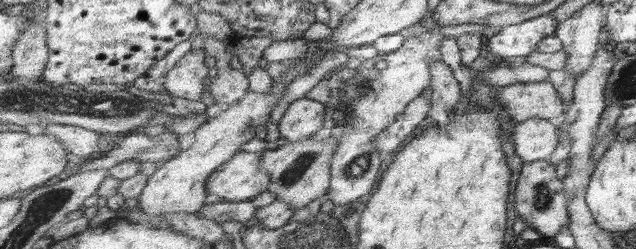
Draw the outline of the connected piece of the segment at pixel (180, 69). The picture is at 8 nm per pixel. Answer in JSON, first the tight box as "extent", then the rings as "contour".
{"extent":[165,48,210,101],"contour":[[[204,48],[188,52],[168,73],[165,89],[179,97],[204,101],[208,95],[207,83],[210,74],[210,67],[204,62],[206,57]]]}

